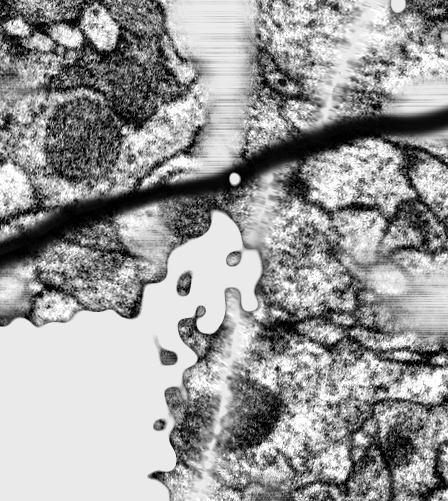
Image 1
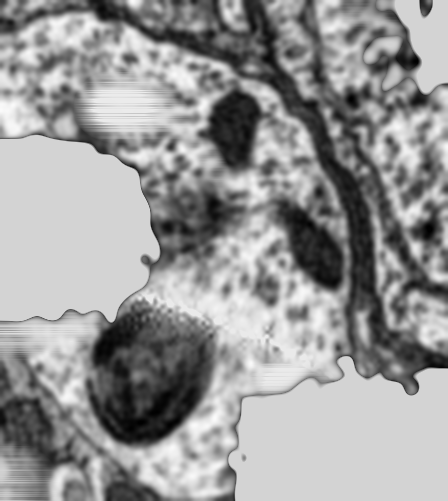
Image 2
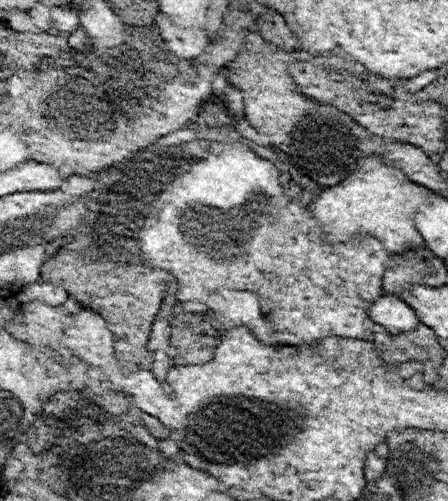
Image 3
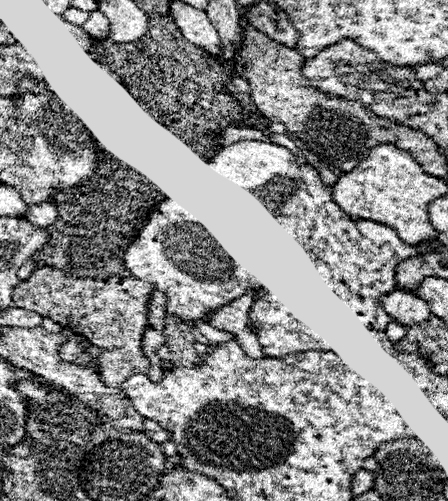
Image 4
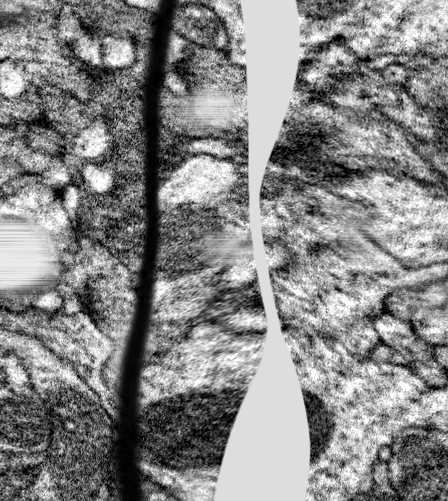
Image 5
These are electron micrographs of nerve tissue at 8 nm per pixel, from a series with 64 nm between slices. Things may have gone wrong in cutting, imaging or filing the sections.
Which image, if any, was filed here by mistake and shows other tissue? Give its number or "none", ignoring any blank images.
2

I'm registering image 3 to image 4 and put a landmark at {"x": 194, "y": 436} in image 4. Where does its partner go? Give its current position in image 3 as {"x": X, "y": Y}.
{"x": 197, "y": 433}

